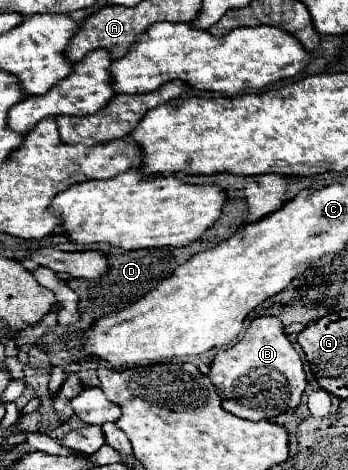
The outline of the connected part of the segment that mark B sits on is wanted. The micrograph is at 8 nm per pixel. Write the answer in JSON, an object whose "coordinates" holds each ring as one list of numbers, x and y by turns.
{"coordinates":[[256,317,250,327,246,329,244,337,230,349,222,349,210,363,210,381,214,383,218,395,222,397,222,409,248,421,262,421,274,419,280,413,288,413,298,407,300,397,306,389,306,375,302,367,302,359,292,347,290,339,284,335,284,327,276,317]]}

